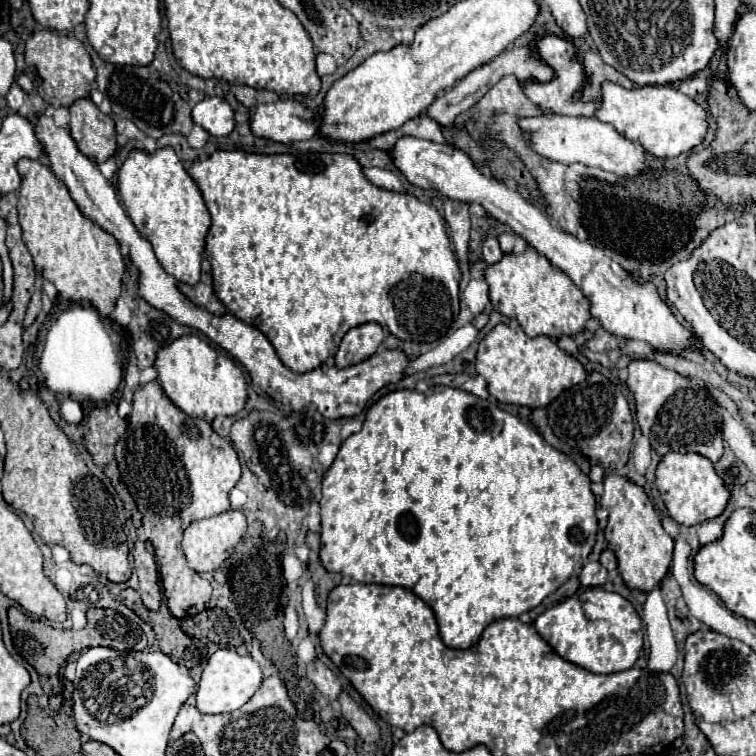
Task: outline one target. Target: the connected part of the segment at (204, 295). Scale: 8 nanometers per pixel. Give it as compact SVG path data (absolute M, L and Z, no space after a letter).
M203 259L203 267L201 267L201 279L197 285L185 285L185 283L179 283L179 289L181 293L193 301L195 305L215 313L215 315L223 315L225 313L225 307L221 305L221 301L217 299L215 291L213 291L213 279L211 279L211 265L207 259Z

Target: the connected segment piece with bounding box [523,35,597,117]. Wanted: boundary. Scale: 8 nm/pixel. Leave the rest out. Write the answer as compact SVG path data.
M543 35L543 37L539 37L535 41L535 51L537 51L539 59L553 69L553 81L549 81L549 83L527 81L523 85L523 93L535 105L539 105L543 111L559 113L559 115L585 115L585 117L593 117L597 103L577 103L577 97L573 97L573 95L577 95L583 89L583 83L585 83L585 75L583 75L583 69L581 69L581 63L577 59L573 43L564 37Z

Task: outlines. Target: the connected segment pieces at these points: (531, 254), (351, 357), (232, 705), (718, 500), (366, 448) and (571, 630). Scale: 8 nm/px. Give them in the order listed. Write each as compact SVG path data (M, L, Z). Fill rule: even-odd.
M527 247L523 253L503 253L497 263L485 267L485 281L489 285L491 305L499 313L517 319L529 337L573 337L585 329L585 321L591 317L587 297L573 281L569 281L569 277L565 277L565 273L549 265L547 257L541 257L533 247Z
M365 323L349 329L335 353L335 365L343 369L369 359L381 345L383 337L385 333L377 323Z
M217 649L201 675L201 681L197 685L197 709L201 713L231 713L235 709L239 709L241 705L245 705L251 695L259 689L263 681L263 673L261 667L249 657L249 655L239 655L235 649Z
M667 453L661 457L655 471L655 483L667 513L681 525L697 525L709 521L721 515L729 501L729 491L725 489L723 479L715 473L713 463L699 453Z
M429 387L427 393L399 389L383 395L373 403L365 415L363 429L349 435L323 477L323 497L321 505L321 563L327 571L349 575L359 583L379 583L379 585L399 585L411 589L421 597L433 611L439 623L439 635L447 647L469 649L473 647L483 629L503 617L519 617L521 613L537 607L547 595L557 591L573 573L577 563L583 563L595 545L597 517L595 517L595 497L591 493L589 477L575 465L575 461L551 447L529 423L521 421L517 415L501 409L489 399L479 399L463 389L453 387Z
M601 587L585 589L579 595L543 611L533 627L565 661L591 673L617 673L631 669L643 647L643 627L633 605L617 593Z

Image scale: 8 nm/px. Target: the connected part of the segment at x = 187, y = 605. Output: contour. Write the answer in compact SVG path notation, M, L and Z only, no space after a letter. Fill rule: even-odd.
M157 381L139 387L133 395L129 431L115 445L121 479L143 515L139 537L149 537L155 547L161 585L173 617L183 619L205 611L211 583L191 569L181 549L183 531L191 521L219 515L229 509L229 491L241 477L237 451L219 437L205 419L193 419L177 409Z

